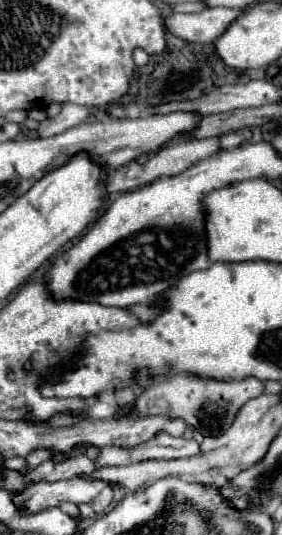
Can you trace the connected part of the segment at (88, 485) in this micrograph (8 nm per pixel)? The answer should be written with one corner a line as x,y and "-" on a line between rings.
70,478
60,482
38,482
20,492
20,502
28,506
28,510
48,510
48,506
60,506
62,502
72,504
90,504
106,482
94,480
86,482
82,478

